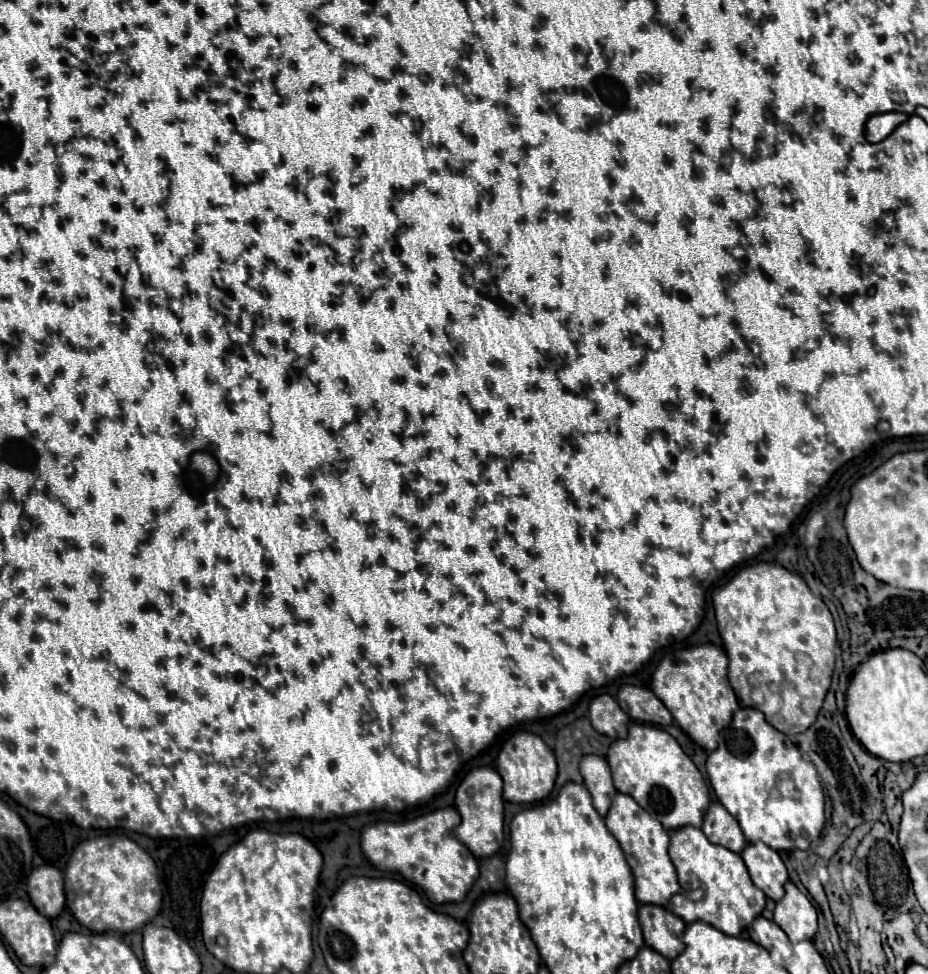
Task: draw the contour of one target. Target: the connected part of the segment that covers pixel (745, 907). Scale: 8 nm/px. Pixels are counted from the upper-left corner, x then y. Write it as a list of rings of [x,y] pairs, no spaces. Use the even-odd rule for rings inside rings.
[[[683,826],[673,830],[669,856],[681,886],[681,890],[671,898],[669,910],[687,924],[701,920],[729,936],[739,936],[743,928],[747,928],[763,912],[765,894],[751,882],[743,858],[723,846],[711,844],[701,828]]]

